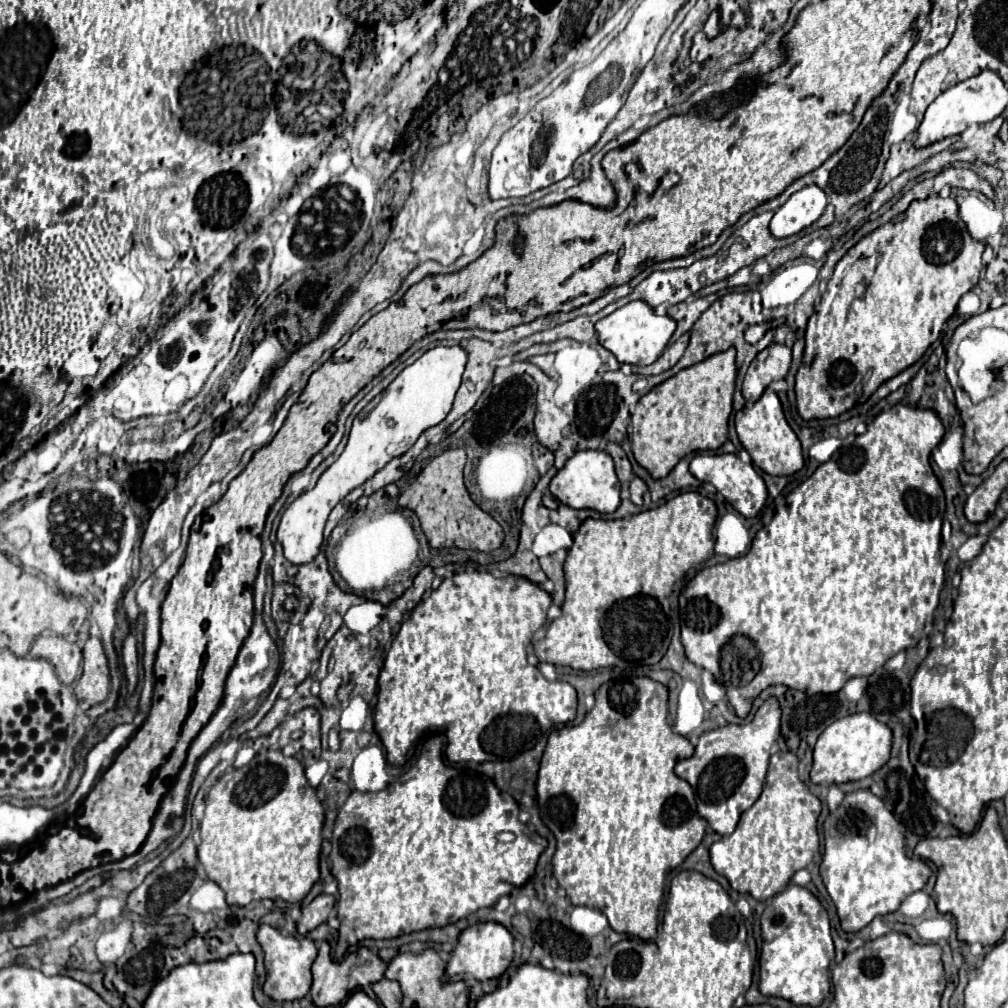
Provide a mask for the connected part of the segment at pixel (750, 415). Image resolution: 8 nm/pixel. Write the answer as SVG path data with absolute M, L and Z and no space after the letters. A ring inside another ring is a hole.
M766 390L758 402L748 404L740 412L736 412L736 432L738 432L742 446L752 456L752 464L764 470L766 474L788 476L788 474L798 472L804 466L800 440L788 426L784 412L782 412L782 404L772 390Z

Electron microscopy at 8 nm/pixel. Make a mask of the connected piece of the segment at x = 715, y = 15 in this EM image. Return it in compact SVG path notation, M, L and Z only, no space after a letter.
M714 8L714 10L708 14L708 20L704 22L702 32L706 34L706 38L708 38L708 40L714 40L714 38L716 38L716 36L720 36L724 30L726 30L726 24L722 24L720 8Z

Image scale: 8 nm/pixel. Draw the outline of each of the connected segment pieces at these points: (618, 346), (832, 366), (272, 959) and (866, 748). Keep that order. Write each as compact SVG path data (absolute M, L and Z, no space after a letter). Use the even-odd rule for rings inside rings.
M636 300L636 302L630 302L622 308L618 308L610 316L598 320L594 328L598 334L598 344L602 344L606 350L610 350L620 364L648 366L666 348L668 340L672 338L672 334L676 330L676 322L668 316L656 316L654 308L650 308L642 300Z
M940 196L912 202L906 212L852 246L837 263L826 292L807 322L804 362L796 374L798 414L804 420L840 416L858 402L866 402L882 382L918 362L928 346L938 340L960 298L976 286L982 252L984 244L970 238L966 224L958 216L956 200Z
M262 924L256 934L258 944L264 950L264 964L266 964L266 982L264 982L264 994L272 1000L298 1000L304 998L312 984L310 966L318 954L316 946L308 938L294 938L294 936L282 936L276 928Z
M856 712L846 718L840 718L832 722L816 742L810 780L814 784L830 786L866 778L888 762L890 746L892 746L892 730L886 724L878 722L870 712Z

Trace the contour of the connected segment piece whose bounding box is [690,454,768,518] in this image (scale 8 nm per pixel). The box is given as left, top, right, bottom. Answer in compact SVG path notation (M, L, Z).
M698 454L690 462L690 472L700 482L712 484L730 502L730 506L736 512L740 512L744 518L754 518L762 510L762 506L764 506L764 502L768 498L764 480L756 472L756 468L752 464L742 462L736 454L720 454L720 456L710 456L710 454L704 456L704 454Z

